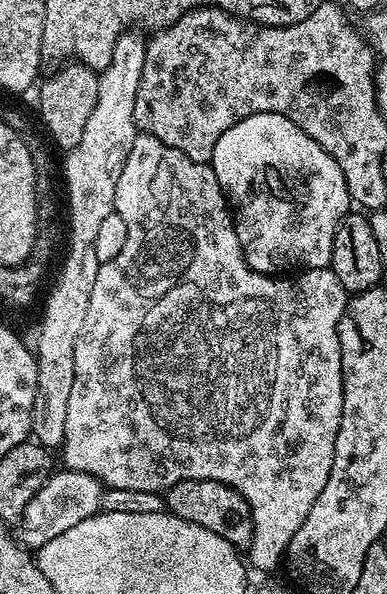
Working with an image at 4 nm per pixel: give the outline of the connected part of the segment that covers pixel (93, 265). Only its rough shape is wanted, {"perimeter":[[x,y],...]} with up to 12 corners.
{"perimeter":[[114,37],[66,153],[67,257],[47,296],[31,436],[65,438],[96,239],[137,135],[148,37]]}

